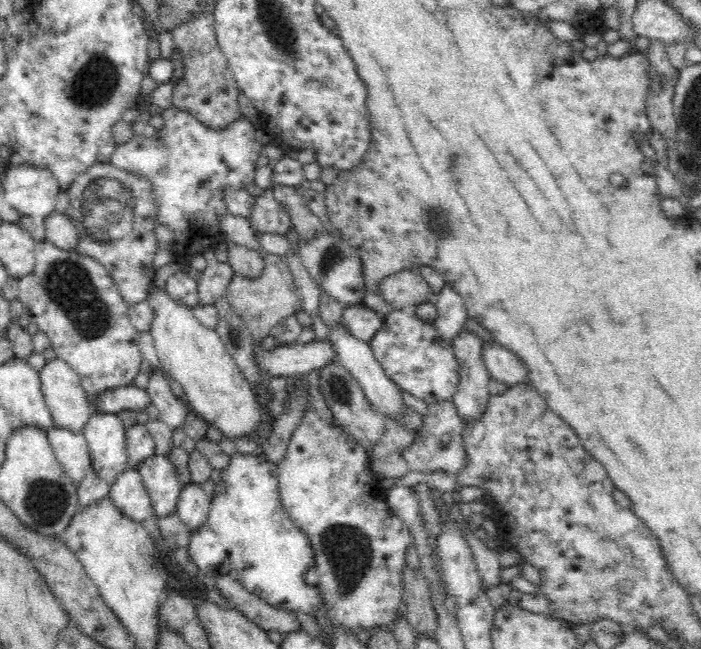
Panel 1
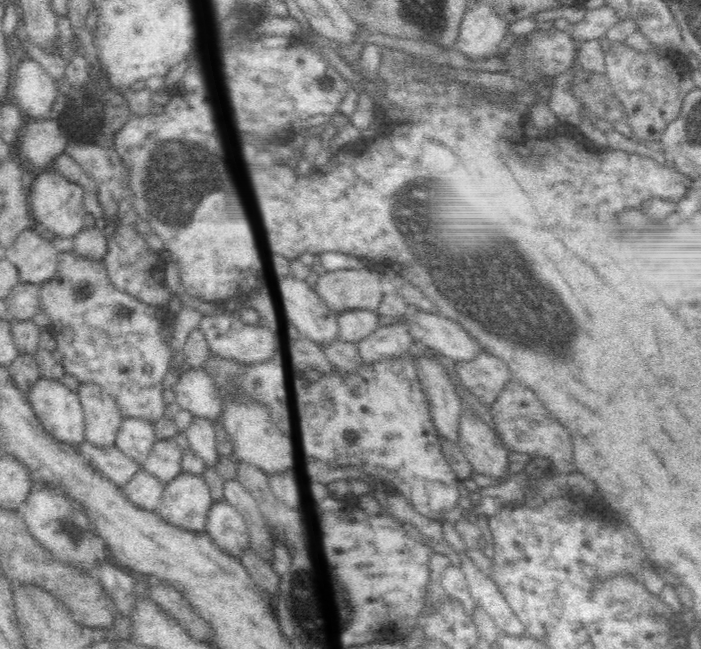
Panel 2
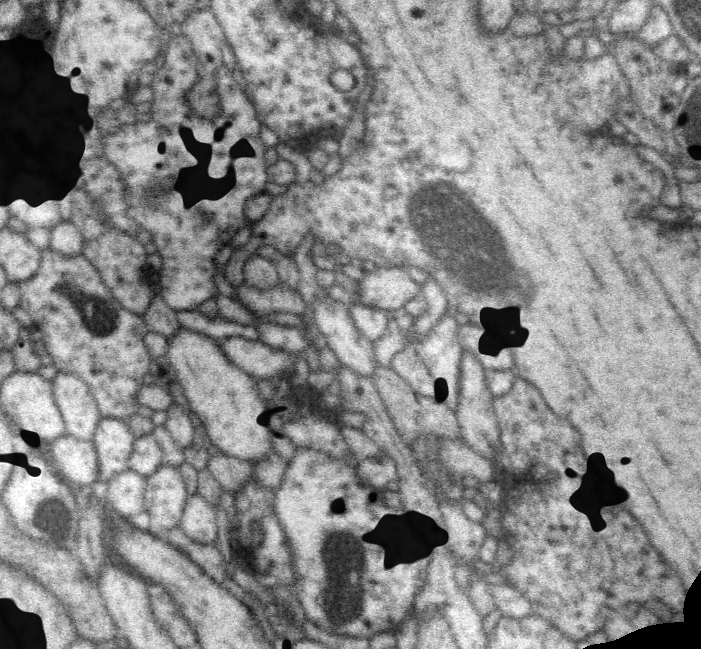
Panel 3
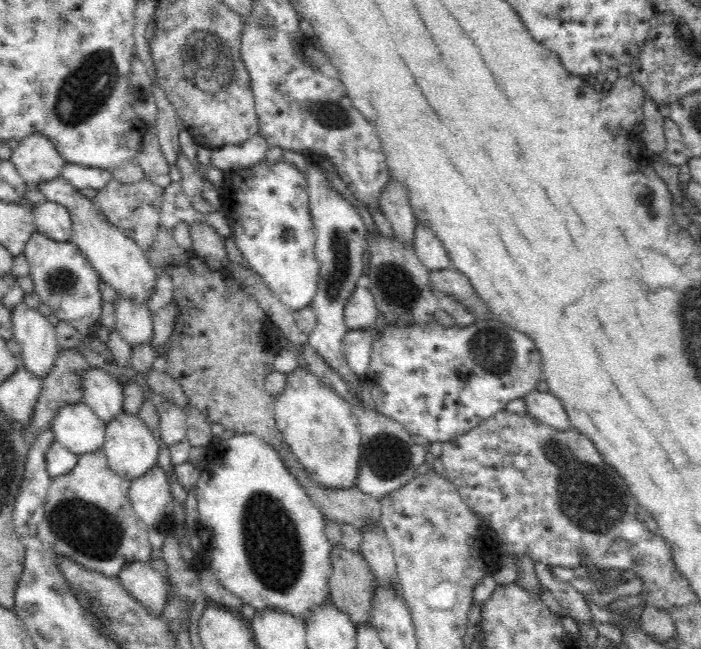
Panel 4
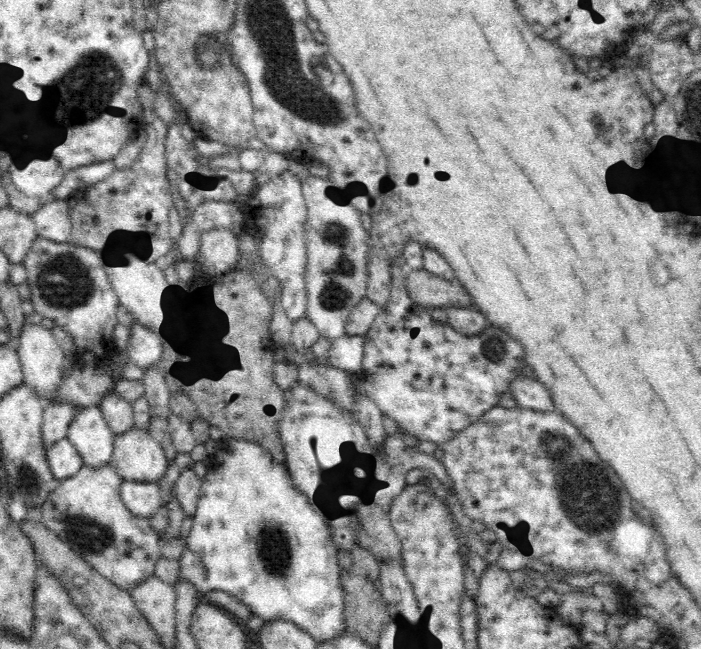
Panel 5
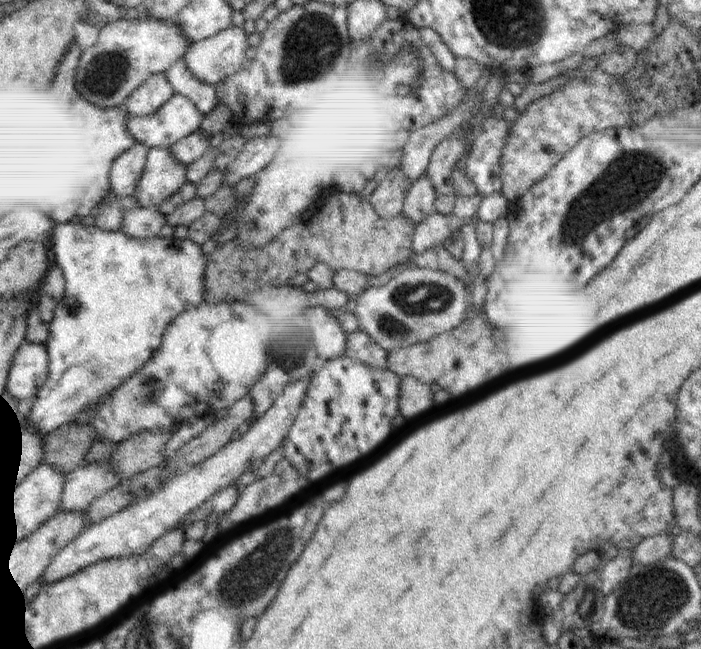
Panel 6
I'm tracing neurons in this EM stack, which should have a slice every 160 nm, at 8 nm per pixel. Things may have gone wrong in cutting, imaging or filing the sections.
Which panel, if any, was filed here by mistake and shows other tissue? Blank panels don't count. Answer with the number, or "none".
none

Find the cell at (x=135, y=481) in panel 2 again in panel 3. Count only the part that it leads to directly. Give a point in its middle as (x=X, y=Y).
(x=127, y=492)

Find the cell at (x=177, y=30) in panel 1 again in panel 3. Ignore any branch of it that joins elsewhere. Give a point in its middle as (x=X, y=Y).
(x=207, y=37)

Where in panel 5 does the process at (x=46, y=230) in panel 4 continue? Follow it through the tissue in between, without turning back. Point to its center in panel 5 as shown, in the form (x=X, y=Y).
(x=53, y=220)

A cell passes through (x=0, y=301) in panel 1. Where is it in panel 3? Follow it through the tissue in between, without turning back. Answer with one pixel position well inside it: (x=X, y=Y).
(x=3, y=326)

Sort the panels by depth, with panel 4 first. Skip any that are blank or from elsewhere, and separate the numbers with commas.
4, 5, 6, 1, 3, 2

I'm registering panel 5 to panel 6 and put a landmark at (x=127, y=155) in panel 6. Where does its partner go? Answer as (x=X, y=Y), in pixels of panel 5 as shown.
(x=120, y=493)

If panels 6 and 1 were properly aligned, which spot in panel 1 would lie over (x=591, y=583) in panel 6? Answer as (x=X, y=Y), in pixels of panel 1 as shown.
(x=679, y=163)

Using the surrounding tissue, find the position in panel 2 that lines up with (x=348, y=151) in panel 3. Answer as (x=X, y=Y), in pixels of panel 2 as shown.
(x=328, y=155)

